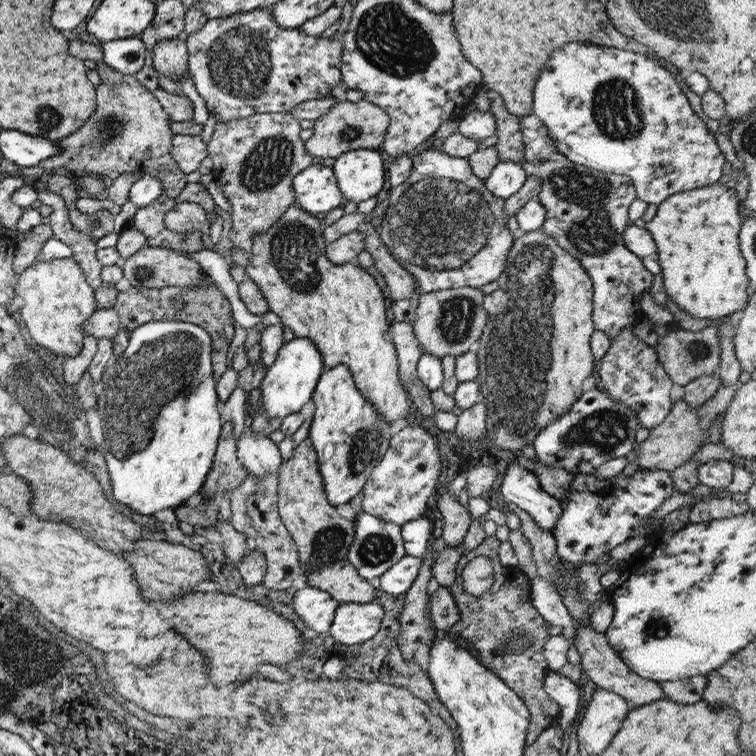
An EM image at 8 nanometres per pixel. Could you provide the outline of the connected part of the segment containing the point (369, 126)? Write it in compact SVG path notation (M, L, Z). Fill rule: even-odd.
M344 99L334 104L323 116L313 120L313 134L304 142L309 156L319 158L335 158L344 152L357 149L379 148L383 142L383 135L389 127L387 113L365 99L353 103Z

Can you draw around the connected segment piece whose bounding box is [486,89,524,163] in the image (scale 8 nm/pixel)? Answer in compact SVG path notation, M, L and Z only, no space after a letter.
M487 89L486 97L490 100L490 111L495 117L495 148L499 161L521 163L524 158L523 142L521 142L520 117L511 114L504 107L502 98Z

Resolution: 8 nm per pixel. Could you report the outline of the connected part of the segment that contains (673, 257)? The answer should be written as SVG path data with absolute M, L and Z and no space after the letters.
M711 183L671 194L657 205L654 216L644 225L656 244L654 257L663 276L665 294L693 318L715 320L740 312L747 302L750 286L746 275L746 262L738 245L738 234L743 219L738 203L733 188L728 188L724 183Z

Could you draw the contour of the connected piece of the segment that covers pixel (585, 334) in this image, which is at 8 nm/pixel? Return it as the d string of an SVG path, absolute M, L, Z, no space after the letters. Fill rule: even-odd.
M532 230L512 242L506 258L505 268L503 268L501 275L495 279L495 282L497 282L497 289L484 295L482 300L488 321L482 326L481 336L473 347L476 351L479 374L474 379L479 383L481 402L486 408L484 422L487 427L495 427L494 432L491 434L495 450L516 452L521 450L525 443L532 444L532 440L544 426L547 426L551 421L554 421L570 409L575 400L578 400L579 396L581 396L581 382L592 374L594 362L591 351L589 351L589 338L591 338L591 332L594 330L591 318L592 280L581 266L579 260L565 252L553 237L541 233L540 230Z

